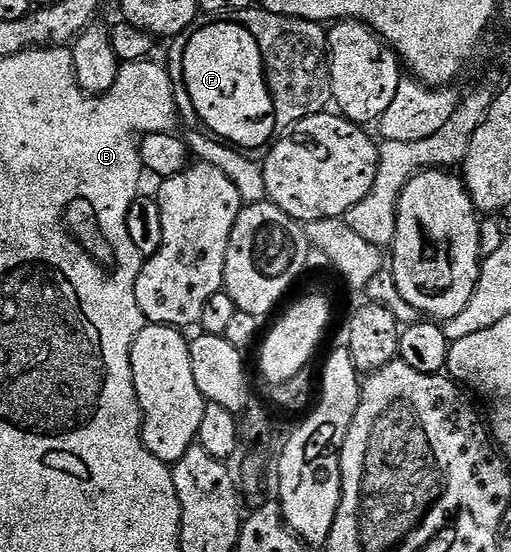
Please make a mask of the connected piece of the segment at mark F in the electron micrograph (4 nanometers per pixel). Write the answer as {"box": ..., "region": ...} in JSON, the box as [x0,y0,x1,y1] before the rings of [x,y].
{"box":[183,19,277,151],"region":[[[215,19],[207,24],[211,25],[200,24],[186,38],[187,46],[183,49],[183,85],[187,88],[187,97],[191,100],[196,115],[203,120],[202,128],[208,134],[243,151],[262,150],[276,136],[277,126],[273,99],[267,86],[267,72],[263,70],[261,47],[257,47],[257,39],[249,35],[244,25],[237,25],[234,20]]]}

